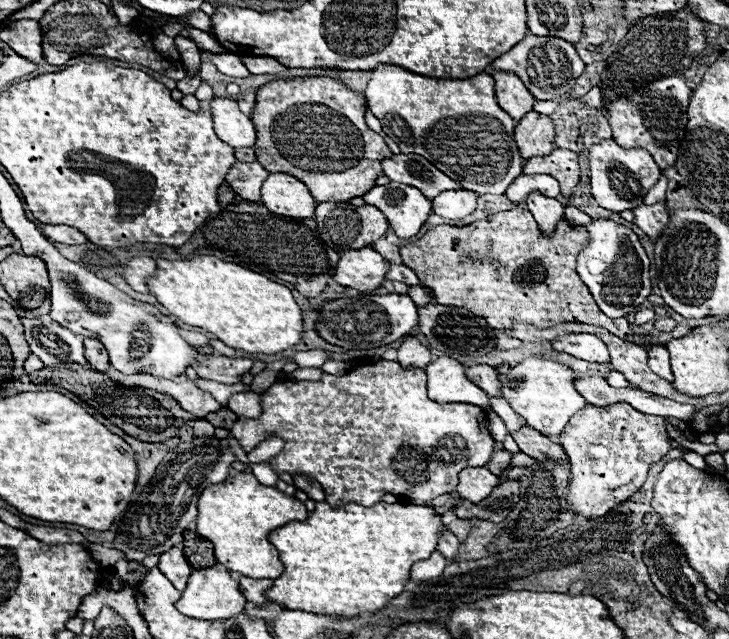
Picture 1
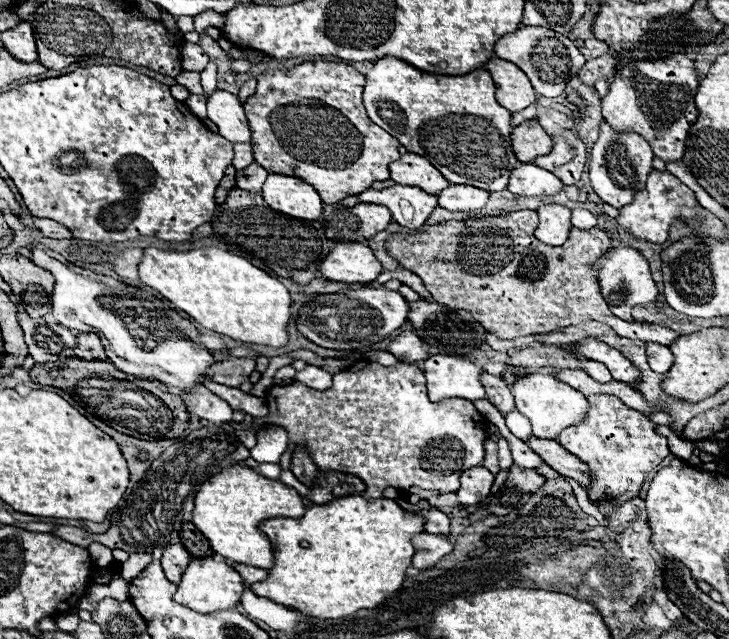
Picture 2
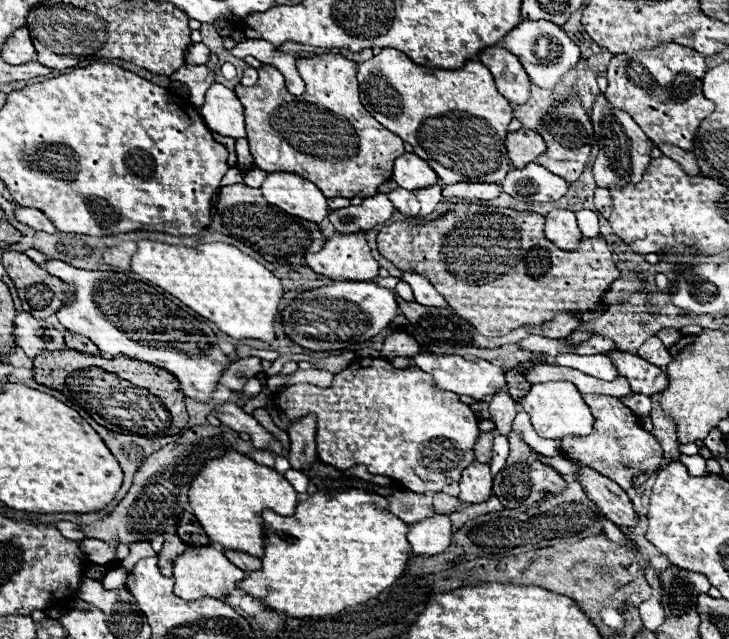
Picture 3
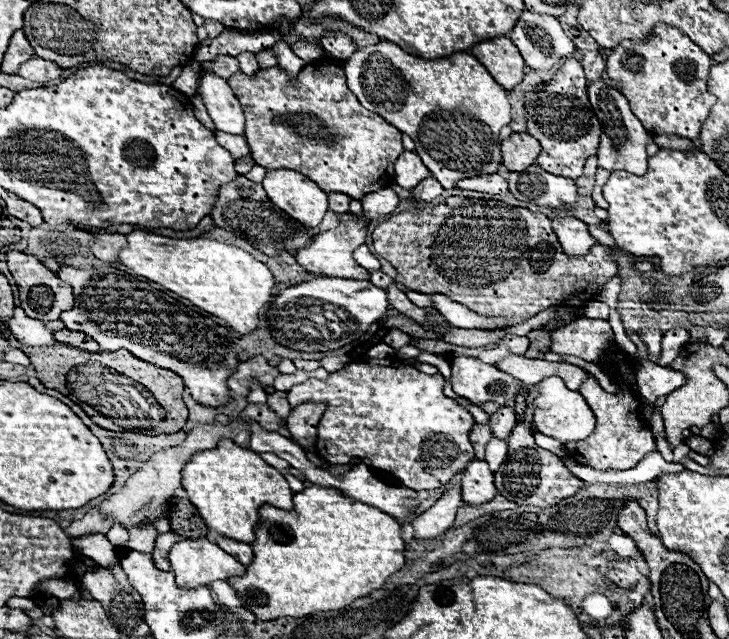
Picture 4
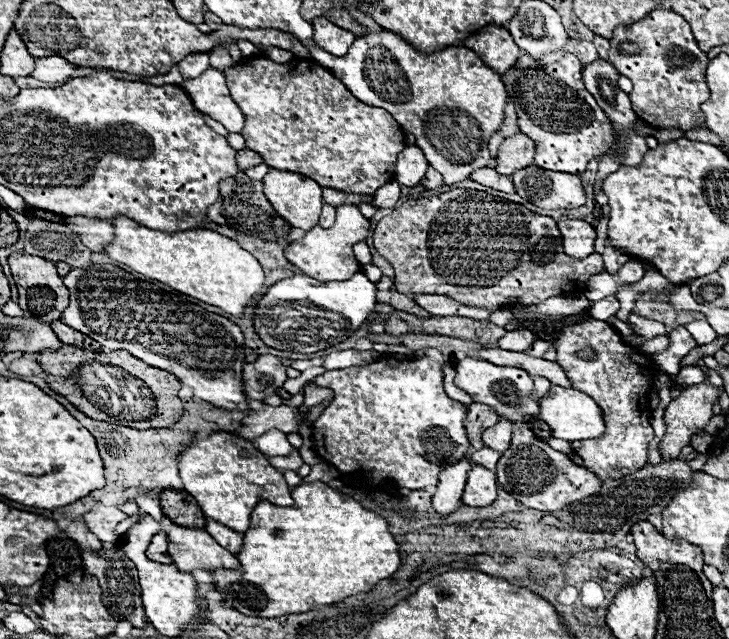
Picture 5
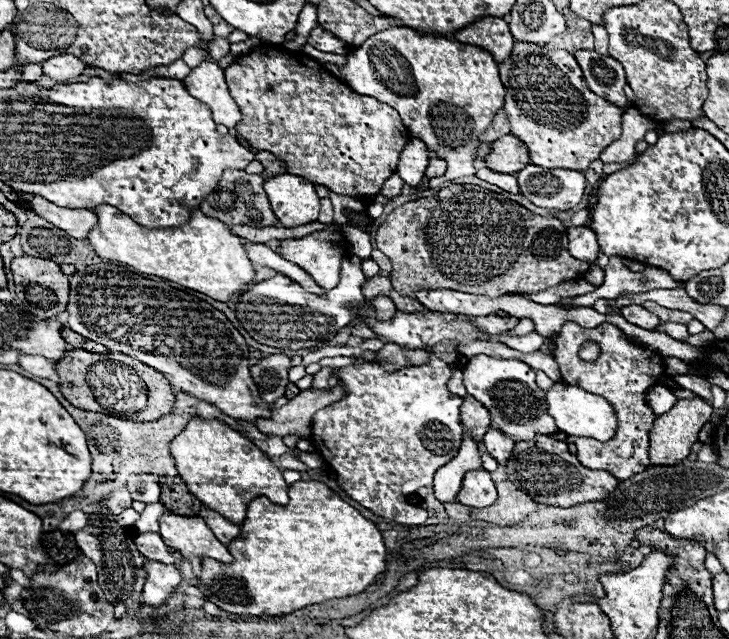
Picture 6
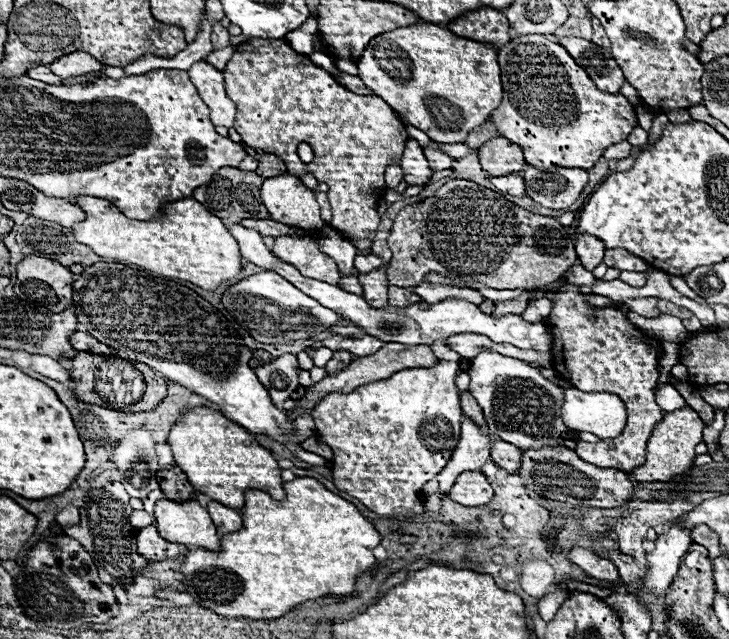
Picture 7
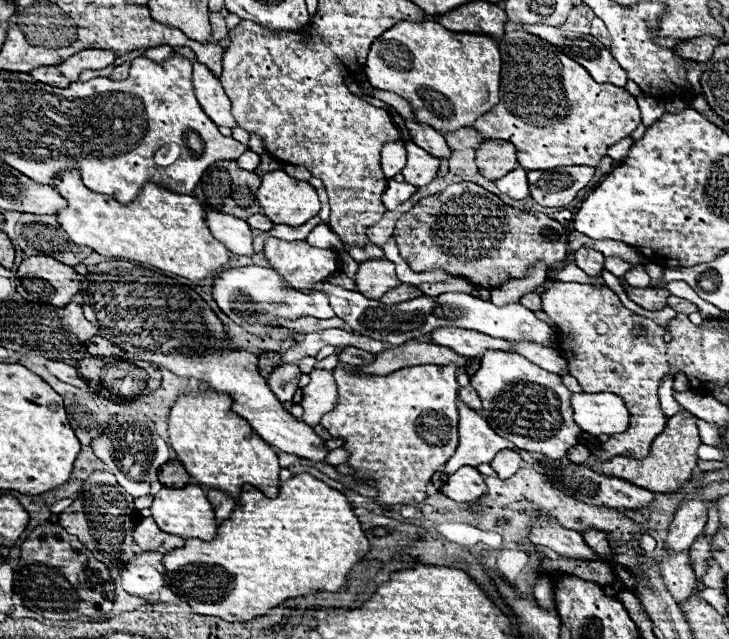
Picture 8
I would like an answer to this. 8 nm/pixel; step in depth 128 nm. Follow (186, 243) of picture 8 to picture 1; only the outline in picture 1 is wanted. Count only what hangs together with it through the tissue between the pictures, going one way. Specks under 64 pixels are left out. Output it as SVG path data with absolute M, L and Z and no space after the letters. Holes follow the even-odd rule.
M194 256L192 260L156 258L156 264L156 274L148 280L150 294L184 324L200 326L216 334L226 346L252 354L276 354L300 342L304 332L302 310L286 286L216 256Z

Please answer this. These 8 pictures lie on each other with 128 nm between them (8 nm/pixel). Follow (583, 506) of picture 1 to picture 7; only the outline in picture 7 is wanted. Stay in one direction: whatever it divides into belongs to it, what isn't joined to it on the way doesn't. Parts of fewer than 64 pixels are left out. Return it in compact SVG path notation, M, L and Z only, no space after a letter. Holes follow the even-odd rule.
M564 284L552 294L552 312L546 320L552 324L554 336L554 368L562 378L572 382L574 388L584 388L588 392L612 392L622 398L628 410L628 422L622 434L596 444L578 442L576 454L598 468L630 472L634 466L644 464L648 438L664 416L664 410L656 404L654 396L660 344L656 338L648 338L648 334L636 328L620 308L598 308L588 304L586 298L588 294L582 294L574 284Z

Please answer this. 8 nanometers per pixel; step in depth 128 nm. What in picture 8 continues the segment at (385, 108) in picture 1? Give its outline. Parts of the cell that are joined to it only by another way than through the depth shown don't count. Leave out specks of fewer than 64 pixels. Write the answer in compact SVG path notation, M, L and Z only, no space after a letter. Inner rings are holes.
M400 22L386 30L378 40L374 40L364 72L374 88L390 90L408 100L416 112L414 120L422 120L424 124L436 128L440 134L446 134L462 126L474 124L482 114L486 114L492 106L498 104L500 68L502 58L498 42L490 36L450 32L436 22Z

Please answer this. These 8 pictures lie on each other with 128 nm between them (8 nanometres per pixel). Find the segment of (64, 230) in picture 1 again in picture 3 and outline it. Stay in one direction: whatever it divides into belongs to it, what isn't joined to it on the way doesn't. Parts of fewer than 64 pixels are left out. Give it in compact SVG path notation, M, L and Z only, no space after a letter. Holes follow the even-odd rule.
M14 204L14 216L16 220L20 220L22 224L34 228L34 230L44 230L44 232L58 232L54 228L54 224L36 208L28 208L28 206L20 206L20 204Z

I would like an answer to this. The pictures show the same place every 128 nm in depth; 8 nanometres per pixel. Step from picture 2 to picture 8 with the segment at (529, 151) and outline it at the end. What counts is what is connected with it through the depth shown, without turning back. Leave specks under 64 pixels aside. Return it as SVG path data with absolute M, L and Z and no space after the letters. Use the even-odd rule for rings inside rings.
M486 140L476 150L476 166L488 180L498 180L518 168L516 148L506 140Z

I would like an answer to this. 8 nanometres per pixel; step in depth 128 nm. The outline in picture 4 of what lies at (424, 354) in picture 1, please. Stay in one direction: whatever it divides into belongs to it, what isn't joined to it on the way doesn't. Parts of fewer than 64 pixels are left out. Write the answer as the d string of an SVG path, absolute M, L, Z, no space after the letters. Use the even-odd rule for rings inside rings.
M390 328L390 330L386 332L386 336L384 336L384 342L386 342L388 346L392 346L394 350L398 350L398 348L410 344L410 336L404 334L404 332L398 330L398 328Z

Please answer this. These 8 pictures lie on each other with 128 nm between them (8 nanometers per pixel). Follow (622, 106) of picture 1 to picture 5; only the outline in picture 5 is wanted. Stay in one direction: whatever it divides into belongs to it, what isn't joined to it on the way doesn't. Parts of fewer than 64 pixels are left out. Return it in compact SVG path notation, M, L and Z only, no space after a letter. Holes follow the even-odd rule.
M658 8L628 26L614 28L608 60L622 76L632 80L634 88L630 92L630 100L638 118L656 128L690 130L704 126L700 104L710 98L704 80L704 72L710 60L696 46L690 26L682 16Z

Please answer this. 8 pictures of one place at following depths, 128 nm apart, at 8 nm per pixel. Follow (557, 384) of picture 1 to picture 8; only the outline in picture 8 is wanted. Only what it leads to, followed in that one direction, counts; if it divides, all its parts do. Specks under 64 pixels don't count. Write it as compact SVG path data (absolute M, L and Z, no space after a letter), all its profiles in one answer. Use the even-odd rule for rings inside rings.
M578 392L572 396L572 408L576 424L592 436L620 434L626 432L630 424L630 414L622 398L610 392Z

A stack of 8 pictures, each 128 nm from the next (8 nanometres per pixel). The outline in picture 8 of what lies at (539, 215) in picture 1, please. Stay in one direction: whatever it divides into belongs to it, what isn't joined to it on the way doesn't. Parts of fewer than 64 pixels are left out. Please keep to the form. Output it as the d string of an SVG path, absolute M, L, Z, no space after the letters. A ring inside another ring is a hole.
M580 248L574 254L576 264L588 274L588 276L602 276L604 270L604 256L598 250L592 248Z

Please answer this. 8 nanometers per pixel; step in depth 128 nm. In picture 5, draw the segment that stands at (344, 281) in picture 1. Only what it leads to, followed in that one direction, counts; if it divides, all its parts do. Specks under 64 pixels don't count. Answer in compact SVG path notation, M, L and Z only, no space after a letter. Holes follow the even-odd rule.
M342 206L336 212L336 222L332 228L316 226L308 230L300 240L290 242L284 254L294 266L302 270L302 274L310 278L316 278L320 282L342 282L348 280L352 272L360 272L360 264L352 254L352 246L368 236L368 228L370 228L370 220L360 214L358 206Z

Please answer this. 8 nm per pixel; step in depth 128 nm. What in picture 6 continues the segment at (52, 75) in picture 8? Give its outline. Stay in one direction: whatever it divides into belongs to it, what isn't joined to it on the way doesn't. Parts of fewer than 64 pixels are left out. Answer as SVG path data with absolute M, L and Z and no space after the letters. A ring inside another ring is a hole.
M26 64L24 66L24 72L22 72L22 76L24 76L24 80L26 82L38 82L40 78L42 78L42 66L40 64Z

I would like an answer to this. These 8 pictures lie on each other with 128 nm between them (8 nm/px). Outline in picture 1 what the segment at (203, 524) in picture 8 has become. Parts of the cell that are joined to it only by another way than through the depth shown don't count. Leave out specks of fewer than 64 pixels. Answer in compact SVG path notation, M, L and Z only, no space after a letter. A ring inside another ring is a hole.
M212 566L212 568L194 568L186 588L182 590L180 600L174 602L174 606L190 616L190 618L198 618L198 620L228 620L232 616L238 616L244 610L246 598L242 596L238 582L230 576L228 570L220 568L220 566Z

